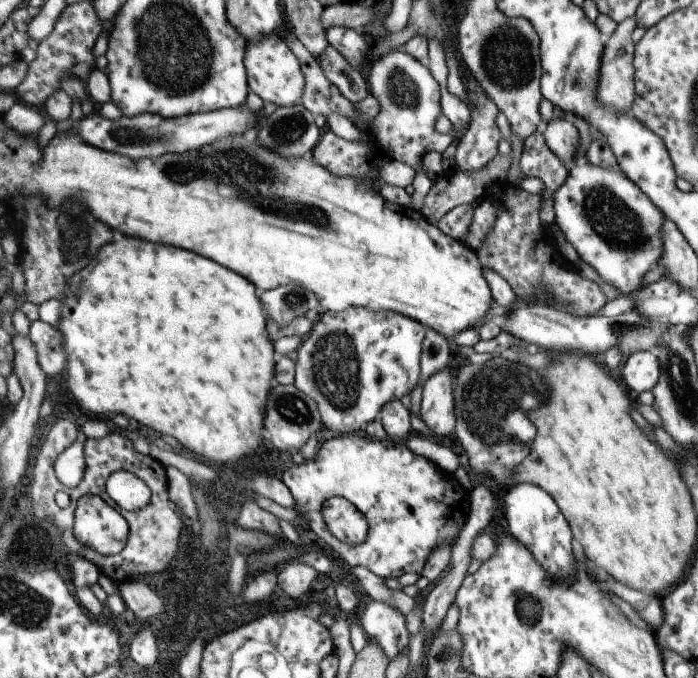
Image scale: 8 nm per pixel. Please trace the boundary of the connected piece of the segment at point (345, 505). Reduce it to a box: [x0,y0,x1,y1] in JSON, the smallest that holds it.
[322,497,370,544]

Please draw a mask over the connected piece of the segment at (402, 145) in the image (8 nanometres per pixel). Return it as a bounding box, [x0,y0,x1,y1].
[366,49,456,211]

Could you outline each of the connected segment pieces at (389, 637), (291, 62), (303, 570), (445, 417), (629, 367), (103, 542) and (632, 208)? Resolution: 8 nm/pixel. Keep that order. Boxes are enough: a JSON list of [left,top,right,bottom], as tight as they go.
[[360,600,411,661],[245,34,306,107],[278,561,319,598],[420,368,457,437],[620,351,660,395],[75,495,131,556],[554,166,666,297]]

